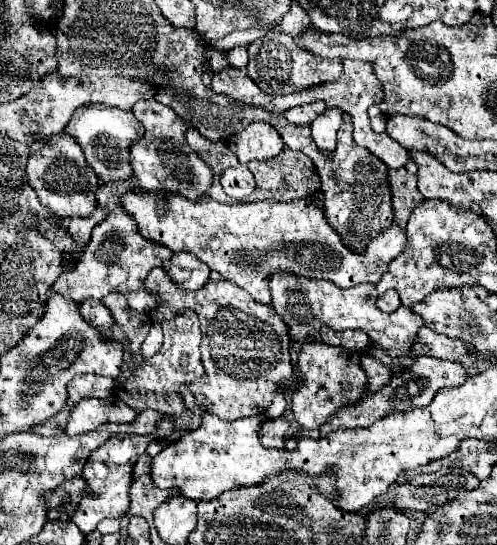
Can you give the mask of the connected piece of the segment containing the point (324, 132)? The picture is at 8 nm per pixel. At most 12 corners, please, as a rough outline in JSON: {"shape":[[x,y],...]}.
{"shape":[[324,110],[312,124],[318,150],[336,150],[336,132],[342,112]]}

